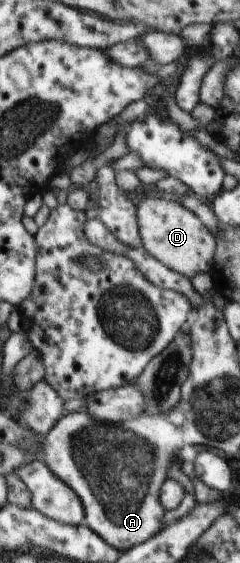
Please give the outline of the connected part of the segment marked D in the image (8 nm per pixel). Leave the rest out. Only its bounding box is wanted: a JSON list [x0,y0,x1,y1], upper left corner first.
[137,197,216,277]

